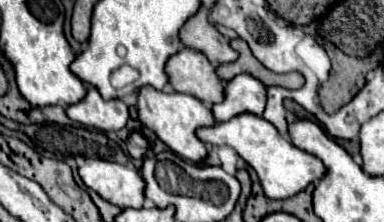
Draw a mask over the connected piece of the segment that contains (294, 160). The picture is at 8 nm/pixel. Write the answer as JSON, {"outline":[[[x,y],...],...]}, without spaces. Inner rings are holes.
{"outline":[[[243,113],[225,123],[215,123],[213,127],[201,127],[197,129],[197,137],[209,145],[217,147],[227,145],[235,149],[239,157],[255,169],[267,199],[289,199],[297,195],[301,189],[305,189],[309,183],[321,179],[325,173],[323,163],[315,155],[291,145],[291,141],[281,137],[279,131],[269,121],[257,115]]]}

